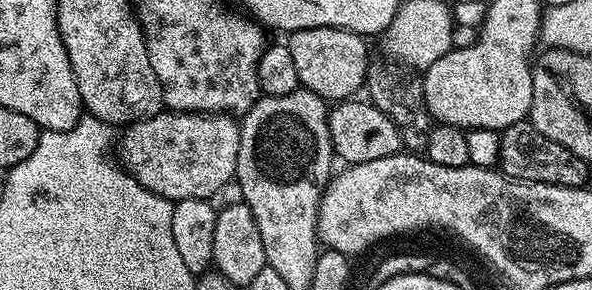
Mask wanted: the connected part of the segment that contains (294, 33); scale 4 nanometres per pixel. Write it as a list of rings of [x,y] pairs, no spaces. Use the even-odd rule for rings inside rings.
[[[332,26],[292,30],[285,38],[285,45],[297,68],[300,87],[321,96],[331,104],[354,99],[358,95],[355,93],[364,89],[369,69],[367,42],[368,39],[362,34]]]

